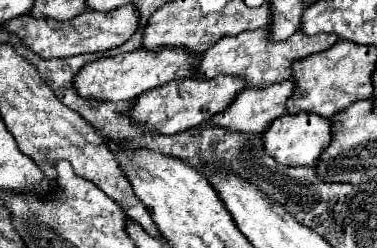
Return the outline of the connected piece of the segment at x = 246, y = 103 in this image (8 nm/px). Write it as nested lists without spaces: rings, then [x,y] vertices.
[[[293,81],[275,83],[263,91],[251,91],[251,87],[247,87],[225,111],[217,113],[209,123],[231,131],[265,133],[277,117],[287,113],[285,103],[293,95],[293,89]]]

